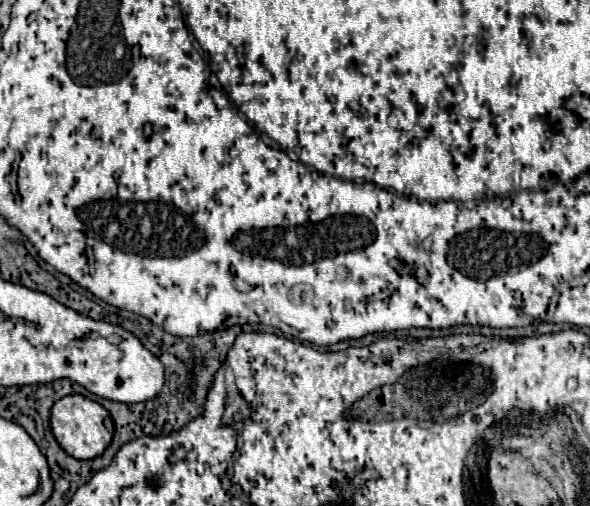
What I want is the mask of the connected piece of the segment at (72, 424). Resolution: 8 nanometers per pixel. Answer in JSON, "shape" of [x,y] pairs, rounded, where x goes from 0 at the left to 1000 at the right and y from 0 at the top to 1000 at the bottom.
{"shape":[[[115,779],[92,794],[85,818],[85,846],[95,874],[132,909],[156,909],[159,901],[173,897],[190,870],[190,834],[183,810],[139,779]]]}

